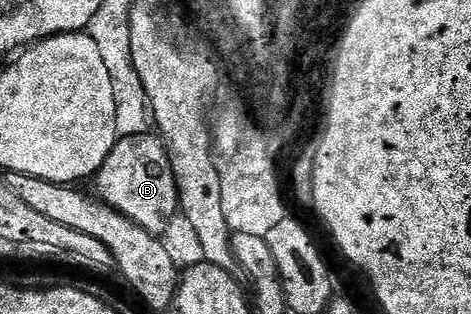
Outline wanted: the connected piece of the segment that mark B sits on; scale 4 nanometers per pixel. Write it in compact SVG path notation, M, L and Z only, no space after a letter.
M158 135L119 137L114 150L99 167L97 181L97 196L148 233L162 235L170 220L179 216L178 184L174 181L170 155Z

